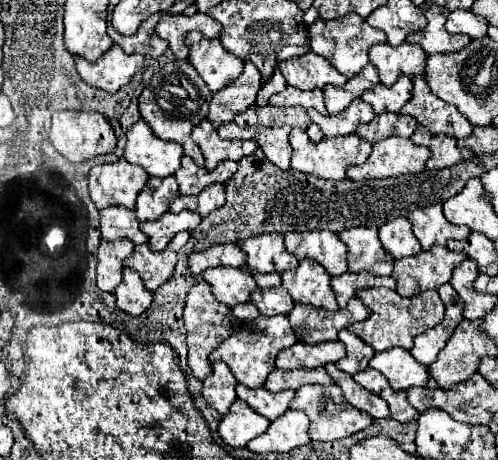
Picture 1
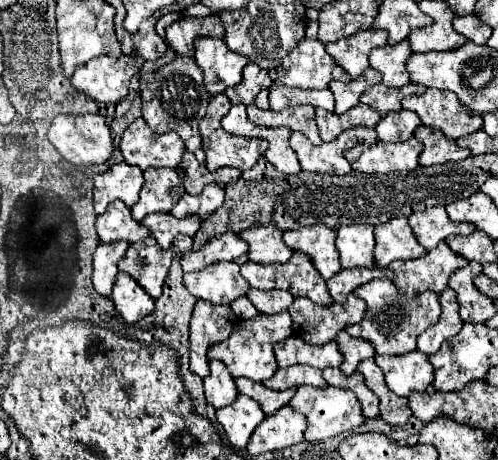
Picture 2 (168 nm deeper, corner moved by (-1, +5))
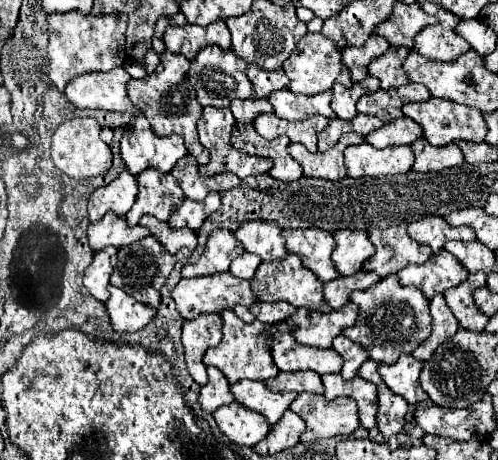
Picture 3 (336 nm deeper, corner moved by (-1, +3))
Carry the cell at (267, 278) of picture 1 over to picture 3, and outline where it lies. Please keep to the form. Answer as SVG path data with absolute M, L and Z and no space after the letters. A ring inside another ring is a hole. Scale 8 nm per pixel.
M243 253L243 255L239 255L233 263L231 263L231 269L229 269L229 273L231 275L235 275L235 277L239 277L239 279L253 279L253 275L255 275L255 271L257 271L257 267L261 265L261 259L257 257L257 255L251 255L251 253Z

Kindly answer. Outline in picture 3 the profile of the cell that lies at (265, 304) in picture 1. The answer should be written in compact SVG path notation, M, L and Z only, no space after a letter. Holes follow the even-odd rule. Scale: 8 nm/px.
M255 301L249 309L255 315L255 319L261 323L285 321L295 311L295 307L291 307L289 303L259 303L259 301Z

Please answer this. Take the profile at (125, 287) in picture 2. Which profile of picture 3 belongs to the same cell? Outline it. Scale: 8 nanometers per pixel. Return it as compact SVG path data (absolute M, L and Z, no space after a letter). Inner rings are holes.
M109 287L109 301L105 303L107 313L109 313L109 321L113 331L139 331L141 327L145 327L153 315L155 309L131 299L131 295L127 295L123 289L117 287Z

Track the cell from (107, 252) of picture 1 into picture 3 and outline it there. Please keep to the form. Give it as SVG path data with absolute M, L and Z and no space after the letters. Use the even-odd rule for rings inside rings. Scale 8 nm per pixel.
M107 247L99 253L95 253L93 263L87 267L85 275L83 275L83 285L87 287L87 291L97 299L97 301L107 301L107 287L109 287L109 275L113 273L117 263L117 249L115 247Z

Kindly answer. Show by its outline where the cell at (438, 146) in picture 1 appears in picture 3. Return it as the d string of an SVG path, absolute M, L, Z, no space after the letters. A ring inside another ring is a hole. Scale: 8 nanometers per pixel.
M419 139L411 145L411 149L415 155L415 163L411 167L413 171L421 171L421 173L443 171L447 167L455 167L463 163L463 153L455 143L447 147L431 147L425 139Z

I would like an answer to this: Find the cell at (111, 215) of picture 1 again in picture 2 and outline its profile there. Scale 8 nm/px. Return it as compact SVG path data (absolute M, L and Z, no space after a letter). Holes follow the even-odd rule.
M119 199L109 203L105 213L97 215L97 233L103 243L113 243L119 239L137 243L149 237L147 229L131 217L131 209Z

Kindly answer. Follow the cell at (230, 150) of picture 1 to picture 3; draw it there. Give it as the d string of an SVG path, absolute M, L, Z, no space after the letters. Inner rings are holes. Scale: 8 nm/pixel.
M205 107L203 109L203 115L197 123L197 129L199 129L199 141L203 143L203 147L209 149L211 153L211 161L203 167L199 167L199 173L203 177L213 177L217 173L225 173L225 171L231 171L235 173L239 179L245 179L249 175L263 175L271 169L271 159L263 159L263 157L251 157L243 151L237 151L233 145L231 145L231 131L233 131L233 125L235 125L235 119L231 115L229 109L215 109L215 107Z

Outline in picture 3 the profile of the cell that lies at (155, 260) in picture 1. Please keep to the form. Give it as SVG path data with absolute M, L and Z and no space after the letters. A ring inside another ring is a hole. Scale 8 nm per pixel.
M149 235L149 237L141 239L141 241L135 241L135 243L123 247L123 249L119 249L117 259L119 259L119 261L117 261L115 271L113 271L111 277L109 277L109 283L115 285L115 287L119 287L119 289L123 289L123 291L129 293L133 299L137 299L139 303L157 309L157 307L161 305L161 295L159 295L159 291L161 291L163 283L167 281L167 277L169 277L169 273L171 273L171 269L173 269L173 265L175 265L179 259L185 259L185 251L179 251L177 255L171 255L171 253L163 251L163 247L159 245L159 241L157 241L157 239L151 239L151 235Z

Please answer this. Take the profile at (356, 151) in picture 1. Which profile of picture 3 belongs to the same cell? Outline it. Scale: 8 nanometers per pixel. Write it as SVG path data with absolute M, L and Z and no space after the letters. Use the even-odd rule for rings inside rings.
M347 133L343 139L331 147L325 153L309 153L301 143L291 143L289 145L289 155L303 167L305 177L317 177L317 179L329 179L329 181L339 181L343 179L345 173L345 163L343 163L343 151L349 145L363 143L363 135Z

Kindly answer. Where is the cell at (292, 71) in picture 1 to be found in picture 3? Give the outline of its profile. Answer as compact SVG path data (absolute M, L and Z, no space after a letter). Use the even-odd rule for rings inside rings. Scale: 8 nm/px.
M307 33L305 37L301 37L291 57L283 63L283 71L291 79L287 89L291 89L291 93L297 93L297 95L317 95L321 91L331 89L333 83L341 83L345 87L353 85L349 77L349 69L341 61L339 47L321 33Z

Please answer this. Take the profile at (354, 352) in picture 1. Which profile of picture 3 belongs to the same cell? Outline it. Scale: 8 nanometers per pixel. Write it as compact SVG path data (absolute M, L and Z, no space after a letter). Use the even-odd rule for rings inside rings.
M339 335L333 341L333 349L343 357L343 369L341 369L341 377L343 379L353 379L357 375L357 369L369 359L367 351L363 351L363 347L359 347L357 343L353 343L351 339L347 339L345 335Z

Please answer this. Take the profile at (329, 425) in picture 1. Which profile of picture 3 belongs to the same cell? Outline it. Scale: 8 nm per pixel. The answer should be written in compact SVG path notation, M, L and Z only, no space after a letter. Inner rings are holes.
M299 393L291 403L291 411L295 411L307 423L301 441L315 441L335 435L347 437L359 427L353 399L327 401L323 395Z

